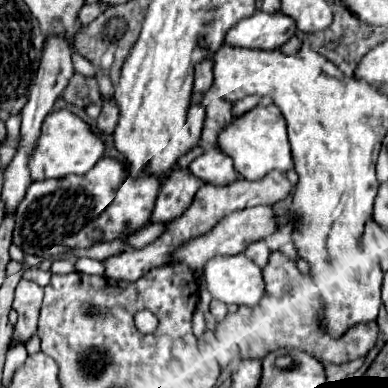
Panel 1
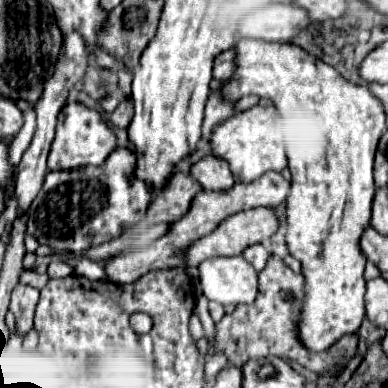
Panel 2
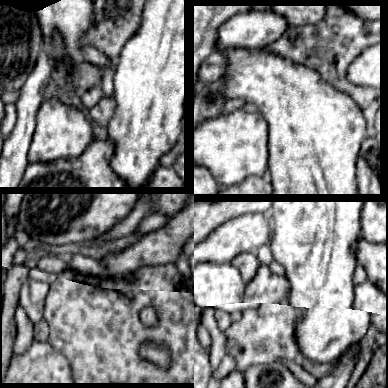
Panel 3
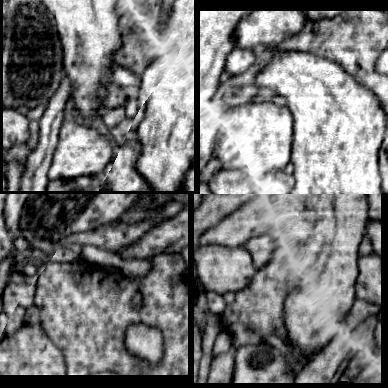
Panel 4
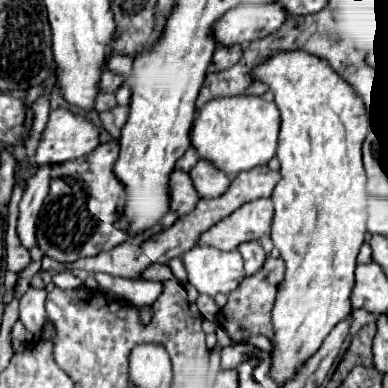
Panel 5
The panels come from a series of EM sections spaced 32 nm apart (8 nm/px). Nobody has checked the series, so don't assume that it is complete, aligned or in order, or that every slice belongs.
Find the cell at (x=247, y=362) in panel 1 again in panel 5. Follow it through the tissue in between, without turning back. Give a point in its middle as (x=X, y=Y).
(x=225, y=385)

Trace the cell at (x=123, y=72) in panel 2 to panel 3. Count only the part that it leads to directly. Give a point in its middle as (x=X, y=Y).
(x=107, y=85)

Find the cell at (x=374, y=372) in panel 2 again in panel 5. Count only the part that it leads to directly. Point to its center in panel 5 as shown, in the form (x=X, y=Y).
(x=360, y=353)

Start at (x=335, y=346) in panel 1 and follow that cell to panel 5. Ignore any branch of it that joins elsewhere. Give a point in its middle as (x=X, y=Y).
(x=248, y=313)

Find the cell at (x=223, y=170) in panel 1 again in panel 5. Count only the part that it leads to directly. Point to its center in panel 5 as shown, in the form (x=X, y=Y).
(x=210, y=183)

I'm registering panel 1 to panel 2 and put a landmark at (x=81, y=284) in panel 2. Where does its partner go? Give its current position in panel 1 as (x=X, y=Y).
(x=84, y=282)

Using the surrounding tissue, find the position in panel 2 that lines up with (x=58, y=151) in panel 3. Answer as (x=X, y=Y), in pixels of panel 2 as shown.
(x=78, y=159)

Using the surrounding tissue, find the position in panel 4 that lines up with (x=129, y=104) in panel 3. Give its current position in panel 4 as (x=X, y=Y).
(x=159, y=104)

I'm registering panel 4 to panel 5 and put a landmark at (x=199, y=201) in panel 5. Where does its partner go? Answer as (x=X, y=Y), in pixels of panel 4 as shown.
(x=207, y=198)

